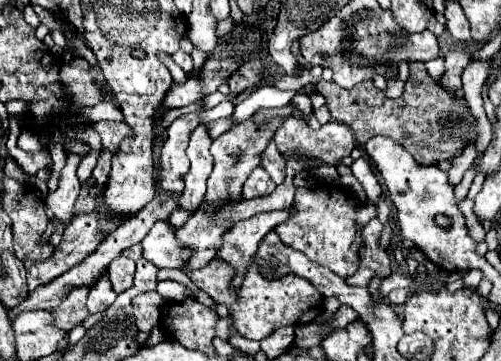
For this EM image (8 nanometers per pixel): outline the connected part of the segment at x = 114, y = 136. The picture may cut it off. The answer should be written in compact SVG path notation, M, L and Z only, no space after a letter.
M97 121L91 127L99 133L103 149L109 149L113 155L119 153L121 141L133 135L131 127L125 121Z

